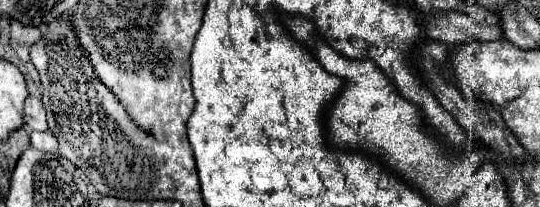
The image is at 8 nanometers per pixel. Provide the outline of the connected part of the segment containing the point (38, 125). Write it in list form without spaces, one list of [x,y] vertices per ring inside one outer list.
[[[27,96],[23,112],[25,112],[25,128],[27,130],[47,132],[47,116],[45,116],[45,108],[41,106],[41,98]]]

